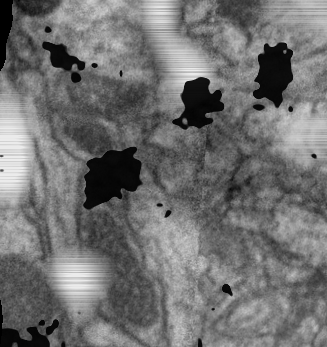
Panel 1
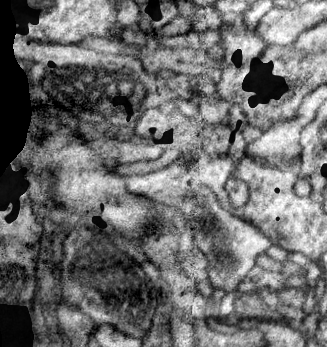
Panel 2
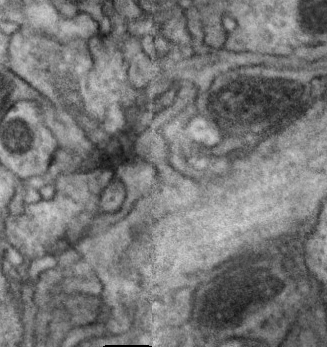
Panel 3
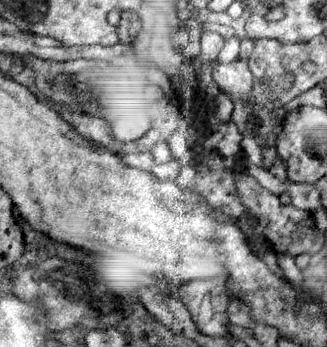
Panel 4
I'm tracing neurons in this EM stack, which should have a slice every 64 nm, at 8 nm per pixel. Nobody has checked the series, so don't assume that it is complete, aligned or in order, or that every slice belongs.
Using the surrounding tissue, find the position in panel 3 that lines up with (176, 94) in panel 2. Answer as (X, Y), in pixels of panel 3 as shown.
(177, 103)

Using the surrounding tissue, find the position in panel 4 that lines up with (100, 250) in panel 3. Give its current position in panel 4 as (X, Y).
(229, 251)

